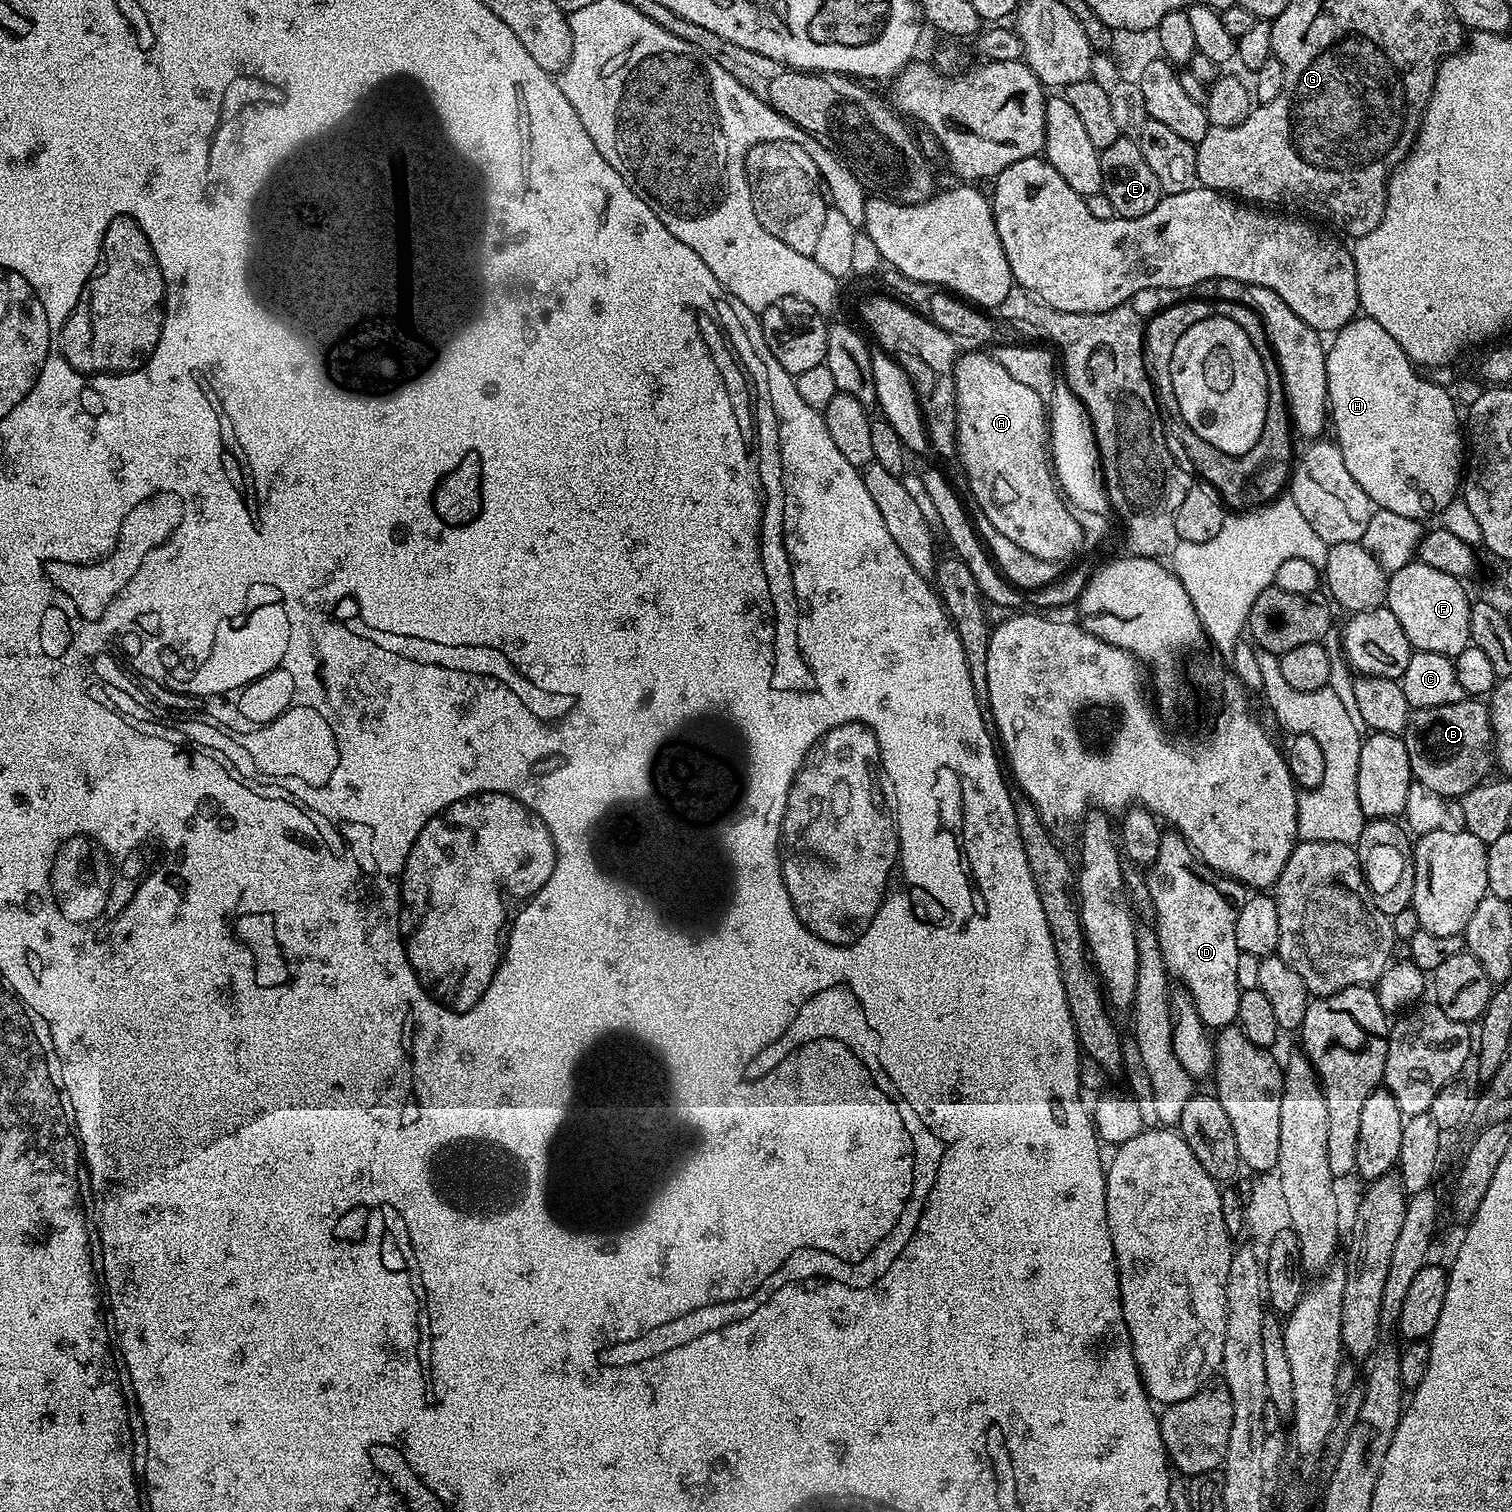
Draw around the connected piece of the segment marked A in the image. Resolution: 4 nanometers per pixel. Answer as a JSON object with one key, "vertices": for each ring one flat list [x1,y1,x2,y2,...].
{"vertices":[[976,350,980,352,968,352,959,357,954,370,954,382,956,383,956,447,955,451,960,452,960,464,964,467,964,472,968,475,968,488,972,491,972,496,976,499,978,507,984,511,987,523,994,530,998,530,998,534,1006,534,1006,538,1010,538,1010,542,1014,542,1018,546,1022,546,1022,550,1027,550,1029,554,1034,554,1034,558,1039,560,1051,560,1053,562,1064,562,1067,556,1072,556,1076,552,1076,547,1081,547,1084,532,1078,526,1078,522,1074,522,1074,514,1072,508,1066,503,1065,497,1062,495,1057,485,1055,475,1053,473,1053,465,1050,463,1050,435,1049,435,1049,413,1046,411,1046,401,1038,394,1034,394,1034,390,1030,390,1030,386,1026,386,1023,382,1018,382,1010,375,1006,366,1002,366,999,359,995,355,987,356,986,351]]}

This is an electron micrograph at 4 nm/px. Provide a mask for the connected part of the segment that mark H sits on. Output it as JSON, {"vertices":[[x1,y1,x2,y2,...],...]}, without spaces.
{"vertices":[[1360,314,1356,319,1351,320,1346,326,1342,326,1331,337,1330,343,1326,348,1324,361,1326,362,1326,386,1328,387,1328,407,1330,409,1331,427,1336,427,1336,436,1334,442,1342,450,1342,462,1346,462,1346,470,1366,490,1366,494,1372,499,1373,505,1377,509,1384,509,1391,513,1402,514,1405,518,1428,522,1431,516,1439,517,1450,506,1452,500,1457,499,1458,493,1462,488,1462,473,1466,468,1466,436,1462,431,1462,416,1456,413,1456,404,1452,401,1452,392,1447,388,1436,385,1428,380,1427,375,1419,376,1417,365,1413,364,1412,359,1374,322,1374,318]]}

